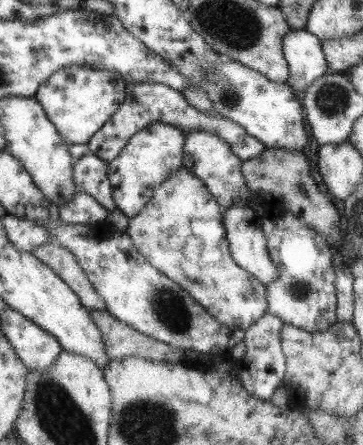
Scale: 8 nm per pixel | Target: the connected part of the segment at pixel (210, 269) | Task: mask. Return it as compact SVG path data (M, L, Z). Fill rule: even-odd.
M182 165L162 181L138 214L128 217L126 233L152 267L191 294L218 322L232 329L246 330L267 313L267 290L258 279L234 263L225 230L222 207L204 187L202 180Z

